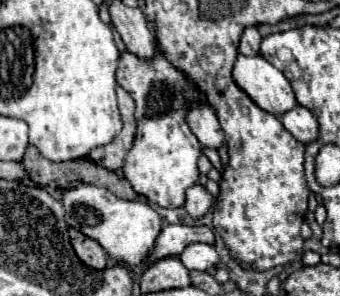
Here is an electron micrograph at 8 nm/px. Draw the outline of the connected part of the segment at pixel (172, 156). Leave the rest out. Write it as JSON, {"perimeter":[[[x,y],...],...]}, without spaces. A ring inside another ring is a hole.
{"perimeter":[[[122,53],[116,81],[136,101],[136,139],[124,159],[124,177],[134,191],[158,207],[176,209],[184,205],[184,191],[198,181],[196,161],[200,157],[200,143],[186,123],[186,99],[206,101],[198,87],[188,77],[170,65],[160,53],[154,61],[142,61],[132,53]]]}

